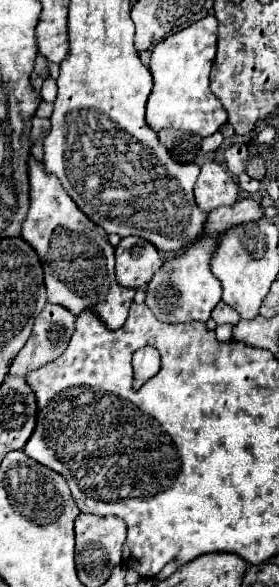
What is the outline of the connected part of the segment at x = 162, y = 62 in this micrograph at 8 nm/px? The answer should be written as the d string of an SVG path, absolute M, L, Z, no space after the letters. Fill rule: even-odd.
M205 16L189 28L167 36L153 48L149 70L155 86L147 102L147 124L155 132L161 128L175 128L207 138L227 122L227 112L209 90L209 72L215 60L215 46L217 20L213 16Z

